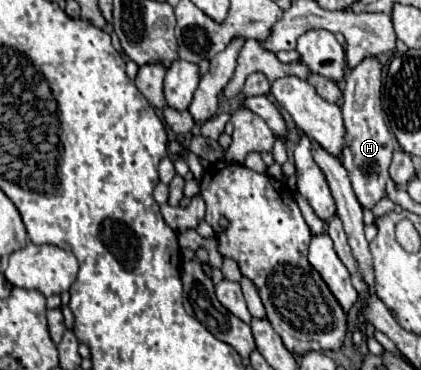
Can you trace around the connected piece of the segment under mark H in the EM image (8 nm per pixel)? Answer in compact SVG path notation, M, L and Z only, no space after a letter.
M367 58L347 72L341 110L345 122L345 148L341 164L349 174L359 204L363 208L373 208L385 196L385 182L389 178L389 164L393 156L393 136L383 122L381 64L377 58Z

